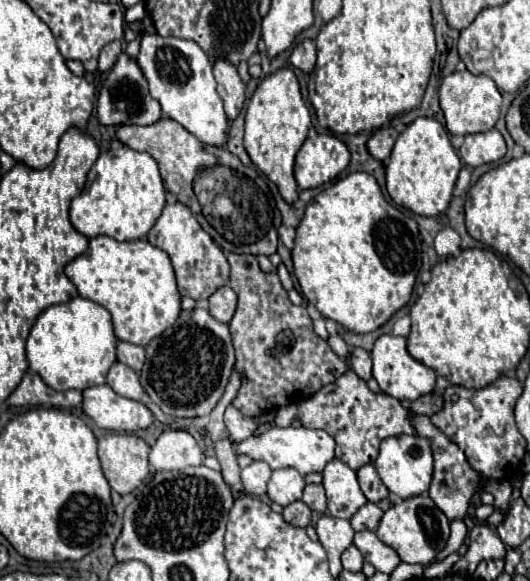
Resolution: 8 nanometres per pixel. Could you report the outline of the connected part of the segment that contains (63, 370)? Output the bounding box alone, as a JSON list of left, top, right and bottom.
[25,297,117,389]

